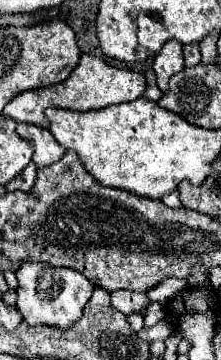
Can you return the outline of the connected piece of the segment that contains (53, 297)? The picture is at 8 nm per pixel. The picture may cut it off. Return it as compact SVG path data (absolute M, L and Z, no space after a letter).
M26 261L20 263L16 279L18 279L16 307L28 325L56 325L68 329L82 317L82 309L92 295L92 283L82 273L68 267L50 267L48 263Z

